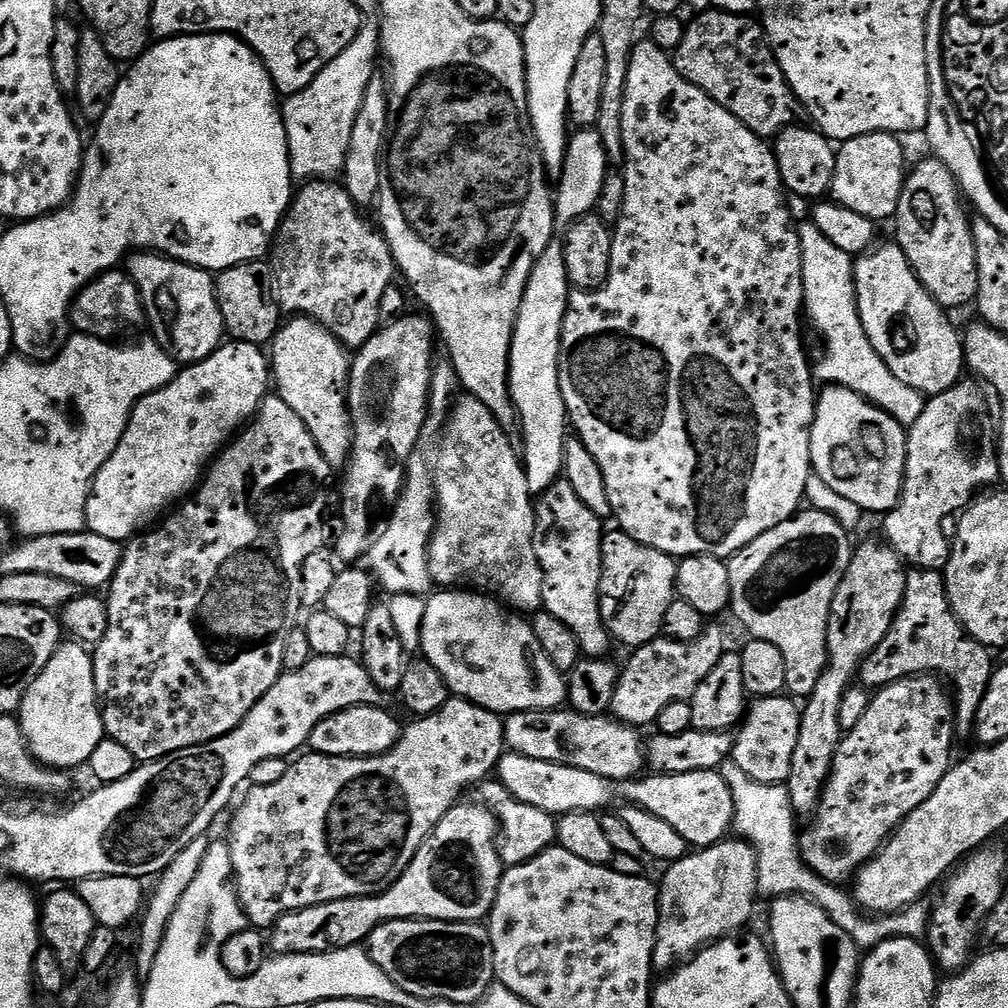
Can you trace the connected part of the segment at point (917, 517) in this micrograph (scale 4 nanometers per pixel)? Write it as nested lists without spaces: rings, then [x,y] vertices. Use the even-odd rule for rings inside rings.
[[[961,382],[931,397],[918,422],[907,429],[904,488],[895,508],[883,517],[883,539],[909,565],[943,570],[950,551],[949,537],[944,537],[944,519],[963,512],[977,493],[991,489],[992,483],[1000,480],[998,428],[980,393],[981,385],[976,384]]]

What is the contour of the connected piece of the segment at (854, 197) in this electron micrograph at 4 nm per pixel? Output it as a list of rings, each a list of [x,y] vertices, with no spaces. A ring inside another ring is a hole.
[[[875,132],[843,141],[836,154],[831,199],[846,210],[854,210],[854,214],[862,214],[862,218],[891,221],[906,179],[904,148],[896,140],[893,133]]]

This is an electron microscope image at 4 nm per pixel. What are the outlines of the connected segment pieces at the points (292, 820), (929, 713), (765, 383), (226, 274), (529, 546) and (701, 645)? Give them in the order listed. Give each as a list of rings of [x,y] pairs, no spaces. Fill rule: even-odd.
[[[450,698],[442,710],[429,716],[421,716],[411,721],[413,724],[403,729],[400,741],[381,756],[323,756],[309,751],[308,756],[301,755],[288,765],[286,774],[278,778],[278,782],[270,782],[270,786],[252,786],[243,793],[244,801],[228,828],[226,843],[230,850],[232,875],[236,896],[244,911],[247,923],[257,930],[271,929],[288,912],[306,910],[310,906],[318,906],[322,902],[334,902],[342,898],[358,898],[359,896],[376,896],[384,892],[410,866],[414,854],[426,842],[426,838],[442,822],[442,818],[451,808],[455,808],[460,796],[468,787],[479,785],[481,780],[489,779],[497,771],[501,756],[505,755],[504,720],[499,715],[469,700]]]
[[[913,674],[904,680],[888,684],[869,699],[866,714],[862,714],[858,726],[840,737],[840,745],[834,754],[832,774],[820,795],[820,804],[811,817],[808,829],[798,836],[800,856],[807,868],[826,882],[847,885],[863,864],[875,857],[888,843],[893,832],[906,817],[942,782],[954,763],[952,740],[956,710],[953,697],[943,688],[941,677],[936,674]]]
[[[644,38],[644,39],[641,39],[641,40],[640,40],[640,41],[639,41],[639,42],[637,42],[637,43],[636,43],[636,44],[635,44],[635,45],[634,45],[634,47],[632,47],[632,53],[631,53],[631,54],[630,54],[630,70],[626,70],[626,102],[622,102],[622,142],[623,142],[623,143],[624,143],[624,155],[625,155],[625,157],[626,157],[626,159],[625,159],[625,161],[624,161],[624,163],[623,163],[623,165],[622,165],[622,171],[623,171],[623,174],[624,174],[624,181],[625,181],[625,182],[626,182],[626,202],[625,202],[625,203],[624,203],[624,215],[623,215],[623,216],[621,216],[621,217],[620,217],[620,219],[619,219],[619,220],[617,220],[617,221],[616,221],[616,223],[615,223],[615,225],[614,225],[614,231],[613,231],[613,233],[612,233],[612,257],[611,257],[611,258],[610,258],[610,274],[609,274],[609,275],[608,275],[608,280],[607,280],[607,282],[606,282],[606,283],[605,283],[605,284],[604,284],[604,287],[603,287],[603,288],[601,288],[601,289],[599,289],[599,290],[597,290],[597,291],[595,291],[595,292],[582,292],[582,291],[579,291],[579,290],[576,290],[576,291],[573,291],[573,292],[572,292],[572,293],[571,293],[571,295],[569,295],[569,298],[568,298],[568,312],[567,312],[567,313],[566,313],[566,314],[565,314],[565,315],[564,315],[564,325],[563,325],[563,326],[562,326],[562,334],[561,334],[561,335],[560,335],[560,389],[561,389],[561,390],[562,390],[562,398],[563,398],[563,399],[564,399],[564,401],[565,401],[565,402],[566,402],[566,410],[567,410],[567,411],[568,411],[568,418],[569,418],[569,421],[570,421],[570,424],[571,424],[571,427],[572,427],[572,428],[573,428],[573,429],[574,429],[574,432],[575,432],[575,435],[576,435],[576,436],[577,436],[577,437],[578,437],[578,438],[579,438],[579,440],[580,440],[580,441],[582,441],[582,443],[584,443],[584,445],[585,445],[585,446],[586,446],[586,450],[590,450],[590,454],[594,454],[594,462],[598,462],[598,466],[599,466],[599,468],[601,468],[601,469],[602,469],[602,478],[606,478],[606,494],[610,494],[610,506],[611,506],[611,507],[612,507],[612,516],[613,516],[613,517],[614,517],[614,520],[617,520],[617,522],[618,522],[618,523],[620,523],[620,524],[617,524],[617,525],[618,525],[618,528],[619,528],[619,531],[622,531],[622,532],[625,532],[625,534],[626,534],[626,535],[628,535],[628,536],[629,536],[629,537],[630,537],[630,538],[634,538],[634,539],[635,539],[635,540],[636,540],[636,541],[638,541],[638,542],[639,542],[639,543],[640,543],[640,544],[645,544],[645,545],[646,545],[646,546],[650,546],[650,547],[651,547],[651,548],[653,548],[653,549],[654,549],[654,550],[658,550],[658,551],[659,551],[659,552],[664,552],[664,553],[665,553],[665,554],[666,554],[666,555],[667,555],[667,556],[670,556],[670,557],[673,557],[673,558],[683,558],[683,557],[685,557],[685,556],[718,556],[718,557],[721,557],[721,558],[731,558],[731,556],[732,556],[732,555],[734,555],[734,554],[735,554],[735,553],[736,553],[736,552],[737,552],[737,551],[738,551],[738,550],[742,550],[742,549],[743,549],[743,548],[744,548],[744,547],[745,547],[745,546],[747,546],[747,544],[749,544],[749,543],[750,543],[750,542],[754,542],[754,538],[758,538],[758,537],[759,537],[759,536],[761,536],[761,535],[762,535],[762,534],[766,534],[766,530],[774,530],[774,526],[778,526],[778,525],[779,525],[779,524],[781,524],[781,523],[782,523],[782,522],[786,522],[786,521],[787,521],[787,520],[788,520],[788,519],[790,519],[790,517],[792,517],[792,516],[795,516],[795,515],[797,515],[797,513],[799,513],[799,512],[800,512],[800,511],[801,511],[801,508],[802,508],[802,505],[803,505],[803,504],[804,504],[804,503],[805,503],[805,500],[806,500],[806,497],[805,497],[805,495],[804,495],[804,491],[805,491],[805,490],[806,490],[806,482],[807,482],[807,481],[808,481],[808,479],[809,479],[809,478],[810,478],[810,477],[811,477],[811,476],[812,476],[812,475],[813,475],[813,474],[814,474],[814,473],[813,473],[813,471],[812,471],[812,455],[811,455],[811,454],[810,454],[810,434],[811,434],[811,433],[812,433],[812,423],[813,423],[813,422],[814,422],[814,414],[815,414],[815,413],[816,413],[816,398],[817,398],[817,395],[818,395],[818,388],[815,388],[815,386],[816,386],[816,387],[817,387],[817,385],[816,385],[816,384],[815,384],[815,383],[814,383],[814,368],[813,368],[813,365],[812,365],[812,364],[811,364],[811,363],[810,363],[810,364],[809,364],[809,365],[808,365],[808,356],[807,356],[807,354],[806,354],[806,353],[804,353],[804,332],[803,332],[803,330],[802,330],[802,329],[800,329],[800,316],[801,316],[801,320],[802,320],[802,313],[803,313],[803,312],[804,312],[804,279],[803,279],[803,278],[802,278],[802,246],[801,246],[801,245],[800,245],[800,233],[799,233],[799,231],[797,231],[797,229],[796,229],[796,228],[795,228],[795,227],[793,227],[793,228],[791,228],[791,226],[790,226],[790,225],[788,225],[788,208],[787,208],[787,206],[786,206],[786,205],[784,205],[784,196],[785,196],[785,197],[786,197],[786,189],[785,189],[785,187],[784,187],[784,185],[783,185],[783,184],[781,184],[781,182],[780,182],[780,171],[779,171],[779,170],[778,170],[778,162],[777,162],[777,161],[776,161],[776,154],[775,154],[775,151],[773,151],[773,149],[772,149],[772,148],[771,148],[771,147],[769,147],[769,145],[768,145],[768,148],[767,148],[767,146],[766,146],[766,145],[764,145],[764,144],[767,144],[767,143],[765,143],[765,141],[764,141],[764,140],[763,140],[763,139],[761,139],[761,137],[759,137],[759,136],[756,136],[756,135],[754,135],[754,134],[753,134],[753,133],[752,133],[752,131],[750,131],[750,129],[748,129],[748,128],[747,128],[747,127],[746,127],[746,126],[742,126],[742,122],[738,122],[738,118],[734,118],[734,114],[730,114],[730,113],[729,113],[729,112],[727,112],[727,111],[726,111],[726,109],[725,109],[725,108],[723,108],[723,107],[722,107],[722,106],[718,106],[718,102],[714,102],[714,101],[713,101],[713,100],[712,100],[712,99],[711,99],[711,98],[710,98],[710,97],[709,97],[709,96],[708,96],[708,95],[706,95],[706,93],[705,93],[705,92],[703,92],[703,91],[702,91],[702,90],[698,90],[698,86],[694,86],[694,85],[693,85],[693,84],[691,84],[691,83],[690,83],[690,82],[686,82],[686,78],[682,78],[682,74],[678,74],[678,70],[677,70],[677,69],[676,69],[676,66],[675,66],[675,63],[674,63],[674,60],[673,60],[673,57],[672,57],[672,56],[671,56],[671,55],[669,55],[669,53],[667,53],[667,52],[663,52],[663,50],[661,50],[661,49],[660,49],[660,47],[658,47],[658,46],[657,46],[657,44],[654,44],[654,43],[652,43],[652,41],[651,41],[651,39],[648,39],[648,38]]]
[[[258,259],[230,266],[215,277],[214,283],[225,333],[232,340],[261,346],[271,345],[282,323],[282,309],[276,301],[276,285],[272,278],[271,263]]]
[[[467,394],[461,395],[453,403],[442,435],[444,437],[440,440],[440,453],[437,454],[436,460],[434,456],[436,504],[438,505],[436,531],[433,532],[432,541],[428,544],[428,569],[432,575],[433,585],[444,590],[479,590],[520,614],[535,614],[541,611],[544,607],[544,599],[542,598],[544,579],[538,562],[538,554],[534,550],[534,526],[536,525],[534,494],[528,488],[528,475],[524,472],[522,456],[517,445],[508,439],[508,435],[504,433],[502,426],[494,418],[494,414],[490,414],[490,410],[486,410],[486,406],[482,406],[482,402],[478,402],[473,396]]]
[[[716,622],[709,623],[705,627],[704,633],[694,642],[657,638],[642,645],[631,653],[632,657],[620,668],[620,677],[616,679],[616,689],[610,709],[611,715],[615,719],[621,720],[623,724],[631,724],[637,730],[644,730],[647,724],[648,727],[655,725],[658,714],[662,714],[662,710],[666,710],[666,706],[670,706],[670,702],[691,701],[694,690],[698,690],[702,678],[706,678],[706,674],[710,674],[710,670],[714,670],[714,666],[718,666],[718,658],[722,658],[725,651],[724,632],[716,625]]]

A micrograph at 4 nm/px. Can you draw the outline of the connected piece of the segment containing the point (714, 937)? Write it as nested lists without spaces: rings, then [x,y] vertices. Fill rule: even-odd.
[[[725,838],[709,848],[689,851],[681,860],[667,865],[664,881],[659,881],[660,917],[656,931],[656,949],[652,955],[652,966],[657,973],[667,974],[681,962],[696,955],[702,948],[715,944],[733,934],[752,916],[756,908],[756,850],[746,840]]]

